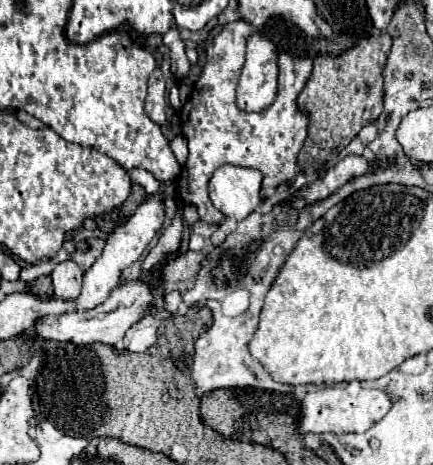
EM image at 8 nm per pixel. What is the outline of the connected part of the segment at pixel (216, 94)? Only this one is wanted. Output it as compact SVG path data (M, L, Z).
M243 19L227 23L221 33L207 45L207 63L201 71L199 81L191 93L189 119L183 125L183 135L189 141L189 159L182 166L177 177L179 196L186 204L199 209L203 223L221 225L225 221L223 213L211 205L207 181L213 171L225 163L253 167L263 173L261 197L271 197L273 189L281 183L289 183L297 175L297 153L307 137L307 115L295 105L297 95L303 91L311 75L311 59L291 57L287 53L279 55L279 89L271 107L261 113L243 113L235 103L235 87L243 67L245 41L255 33L255 27Z

